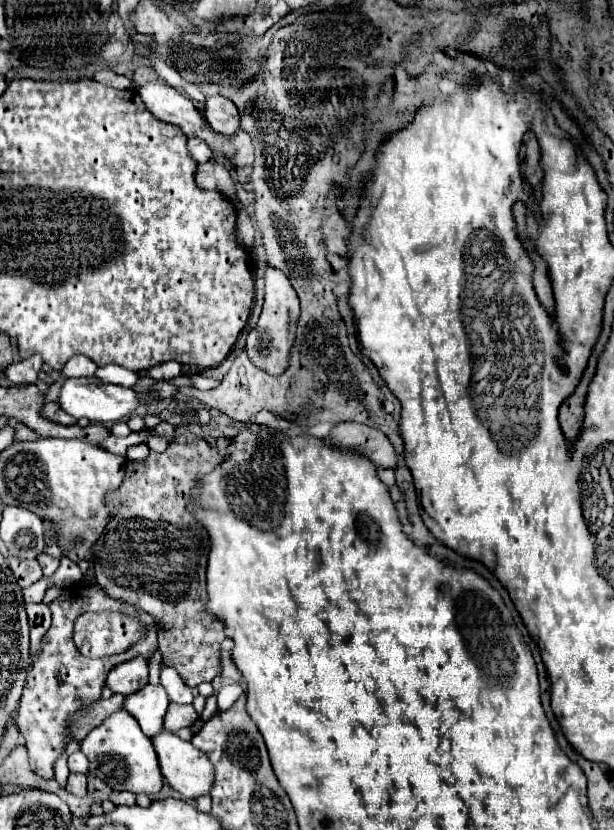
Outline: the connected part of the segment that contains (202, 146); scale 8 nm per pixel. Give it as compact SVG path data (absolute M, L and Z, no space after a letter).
M188 137L188 153L194 157L194 161L198 163L206 163L212 159L212 151L206 145L206 141L202 141L200 137Z

